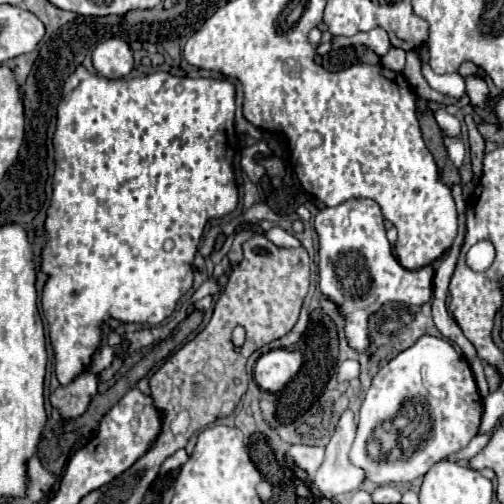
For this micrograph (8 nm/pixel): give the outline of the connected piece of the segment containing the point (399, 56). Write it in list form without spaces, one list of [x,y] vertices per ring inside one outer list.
[[[390,48],[386,56],[382,56],[382,66],[394,70],[394,72],[402,72],[406,64],[406,52],[402,48]]]

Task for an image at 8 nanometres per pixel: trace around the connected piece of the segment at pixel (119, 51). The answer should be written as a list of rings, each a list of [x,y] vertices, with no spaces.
[[[108,38],[100,42],[92,52],[92,62],[96,72],[104,78],[122,78],[134,66],[132,50],[122,38]]]

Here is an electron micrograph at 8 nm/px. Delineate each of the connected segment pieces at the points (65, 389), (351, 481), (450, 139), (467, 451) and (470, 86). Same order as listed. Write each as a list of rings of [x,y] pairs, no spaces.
[[[84,372],[68,386],[60,386],[56,392],[52,392],[50,402],[62,412],[64,418],[82,416],[90,404],[90,398],[96,394],[96,386],[96,374]]]
[[[346,410],[340,416],[336,432],[326,446],[326,460],[322,462],[314,476],[314,484],[328,498],[354,492],[364,482],[364,470],[356,468],[348,458],[354,436],[356,436],[354,414],[352,410]]]
[[[442,132],[442,136],[444,136],[444,144],[446,144],[446,148],[448,148],[450,160],[454,162],[456,168],[460,168],[460,166],[462,166],[462,160],[464,160],[464,146],[462,146],[462,140],[460,140],[458,136],[448,136],[446,132]]]
[[[484,432],[484,434],[478,434],[478,436],[474,436],[472,438],[472,442],[464,448],[464,450],[460,450],[458,454],[452,454],[452,456],[448,456],[448,460],[470,460],[470,458],[474,458],[486,444],[488,444],[488,440],[490,440],[490,436],[492,436],[492,432]]]
[[[464,76],[466,94],[474,106],[486,106],[488,102],[488,86],[478,76]]]

